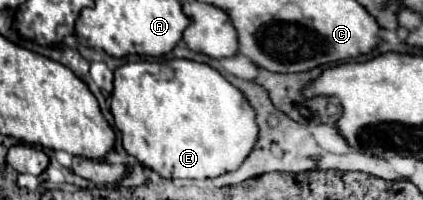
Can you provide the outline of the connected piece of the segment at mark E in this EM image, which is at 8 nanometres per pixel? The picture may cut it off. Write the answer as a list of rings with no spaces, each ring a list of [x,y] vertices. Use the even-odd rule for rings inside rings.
[[[172,59],[166,63],[160,61],[136,61],[136,63],[126,63],[122,67],[118,67],[114,71],[114,121],[116,127],[122,133],[122,145],[124,149],[136,157],[144,167],[158,171],[162,177],[170,177],[170,179],[210,179],[210,177],[218,177],[224,175],[228,171],[236,171],[244,159],[250,155],[250,151],[254,149],[256,141],[258,141],[258,125],[256,125],[256,117],[254,117],[254,107],[250,105],[250,101],[246,101],[246,97],[242,97],[242,91],[238,87],[234,87],[230,81],[226,81],[214,67],[206,65],[206,63],[196,63],[196,61],[188,61],[188,59]],[[164,69],[172,71],[168,75],[160,75]]]

